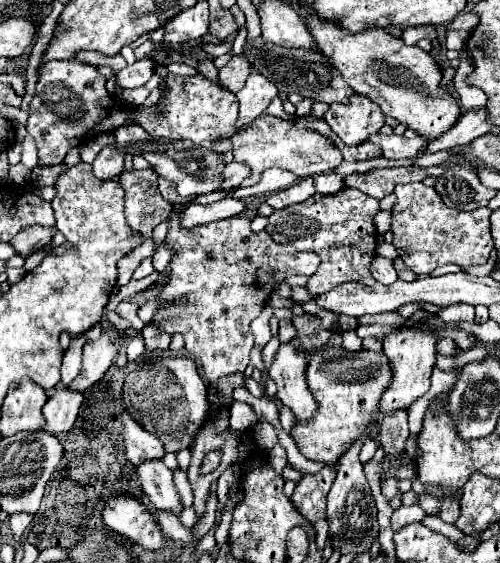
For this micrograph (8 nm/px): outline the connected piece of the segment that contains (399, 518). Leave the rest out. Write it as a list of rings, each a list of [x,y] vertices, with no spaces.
[[[400,506],[400,508],[394,510],[394,514],[392,514],[392,530],[398,532],[398,530],[404,528],[406,524],[422,522],[424,516],[426,516],[426,512],[424,512],[420,506]]]

